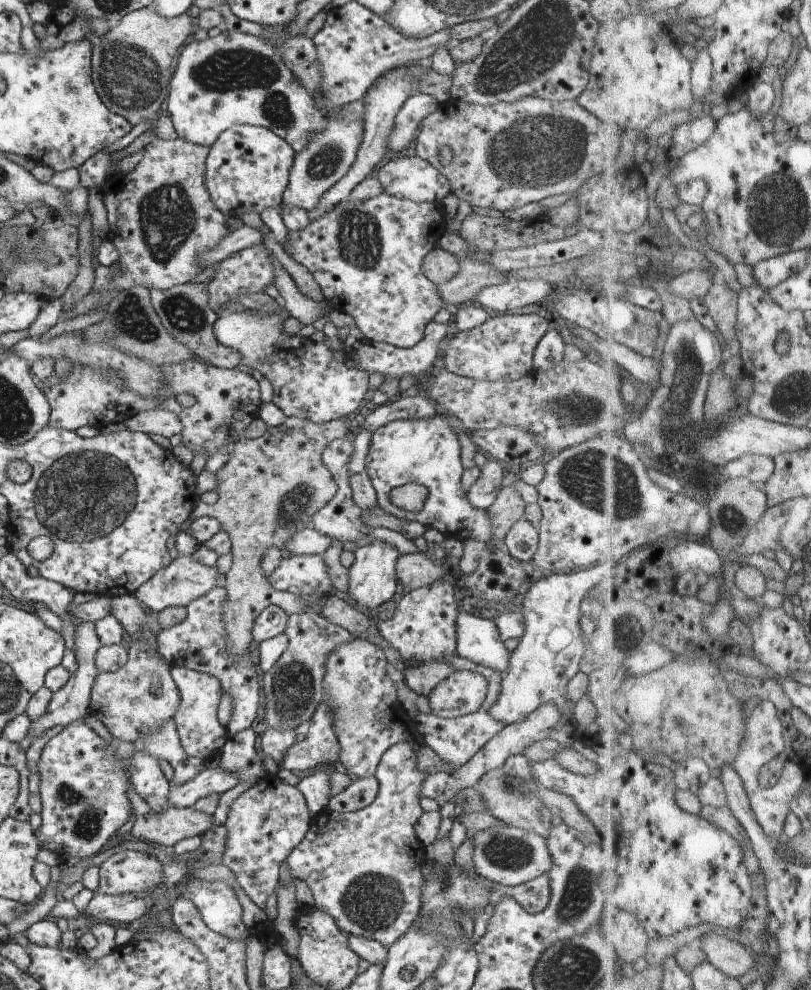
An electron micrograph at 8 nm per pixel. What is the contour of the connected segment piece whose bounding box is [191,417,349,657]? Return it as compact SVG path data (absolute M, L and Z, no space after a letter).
M286 417L281 425L267 427L266 432L255 439L240 439L230 449L228 461L215 472L216 478L218 478L218 486L215 491L219 494L216 504L209 505L200 500L192 509L192 518L214 517L218 519L221 528L231 538L233 561L232 572L227 572L228 582L230 582L228 586L234 586L236 592L232 594L230 592L232 588L228 588L228 596L236 598L236 600L230 600L223 604L223 621L225 626L238 626L238 628L232 628L234 632L230 632L230 638L238 638L238 640L234 640L234 642L238 642L234 652L239 654L239 657L248 652L250 642L253 640L251 628L256 617L267 606L279 606L289 615L306 612L309 608L302 596L296 596L288 591L277 591L263 573L261 560L265 552L271 548L286 553L287 540L291 539L299 530L312 526L312 517L336 494L338 486L322 463L321 454L333 440L344 438L348 429L349 423L346 419L316 424L298 417Z

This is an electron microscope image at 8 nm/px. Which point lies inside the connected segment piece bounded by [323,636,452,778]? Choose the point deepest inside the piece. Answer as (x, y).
(368, 720)

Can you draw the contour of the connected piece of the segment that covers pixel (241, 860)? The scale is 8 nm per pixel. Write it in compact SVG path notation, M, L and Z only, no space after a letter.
M267 773L246 791L245 829L241 824L242 810L244 810L243 793L230 805L227 816L230 832L222 864L234 872L238 884L250 896L252 902L265 911L267 900L279 886L280 865L305 837L312 816L304 795L295 786Z

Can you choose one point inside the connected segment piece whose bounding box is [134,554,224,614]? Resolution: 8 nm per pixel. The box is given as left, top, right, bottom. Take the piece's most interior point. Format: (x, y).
(184, 580)

